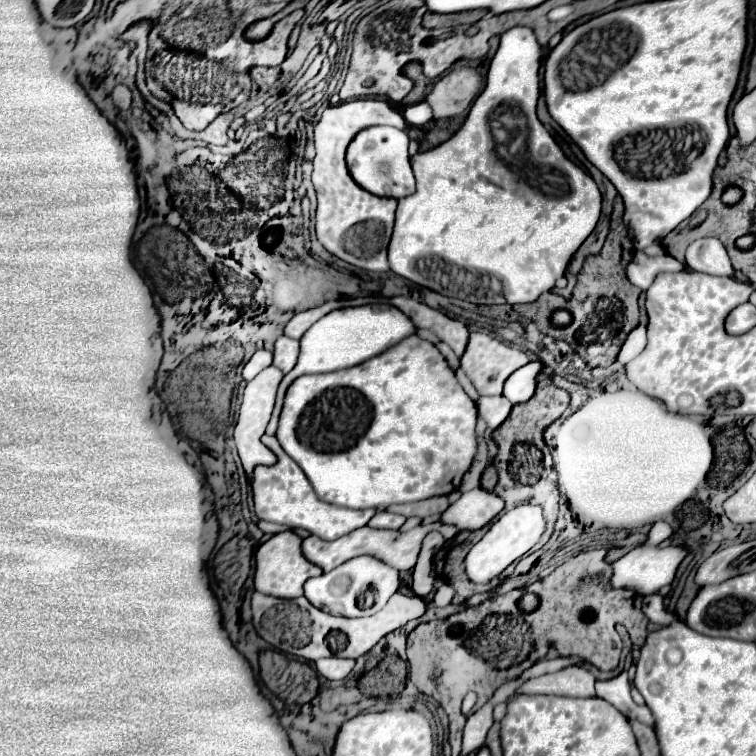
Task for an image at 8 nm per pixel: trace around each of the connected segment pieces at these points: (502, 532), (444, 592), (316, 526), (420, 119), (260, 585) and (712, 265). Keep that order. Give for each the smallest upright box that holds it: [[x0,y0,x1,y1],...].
[[466,505,546,585],[432,587,454,607],[254,435,374,541],[402,101,432,127],[254,531,324,599],[686,237,734,277]]

